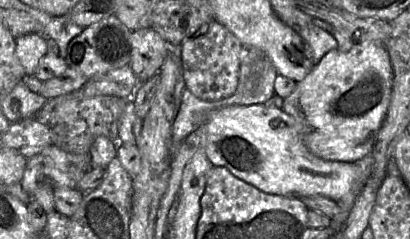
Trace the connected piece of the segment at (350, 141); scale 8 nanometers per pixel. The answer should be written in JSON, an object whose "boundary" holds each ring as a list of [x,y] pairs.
{"boundary":[[[356,42],[347,52],[337,48],[325,54],[285,98],[283,110],[299,121],[302,140],[314,155],[330,161],[355,162],[373,151],[389,109],[392,87],[393,68],[385,44]]]}

